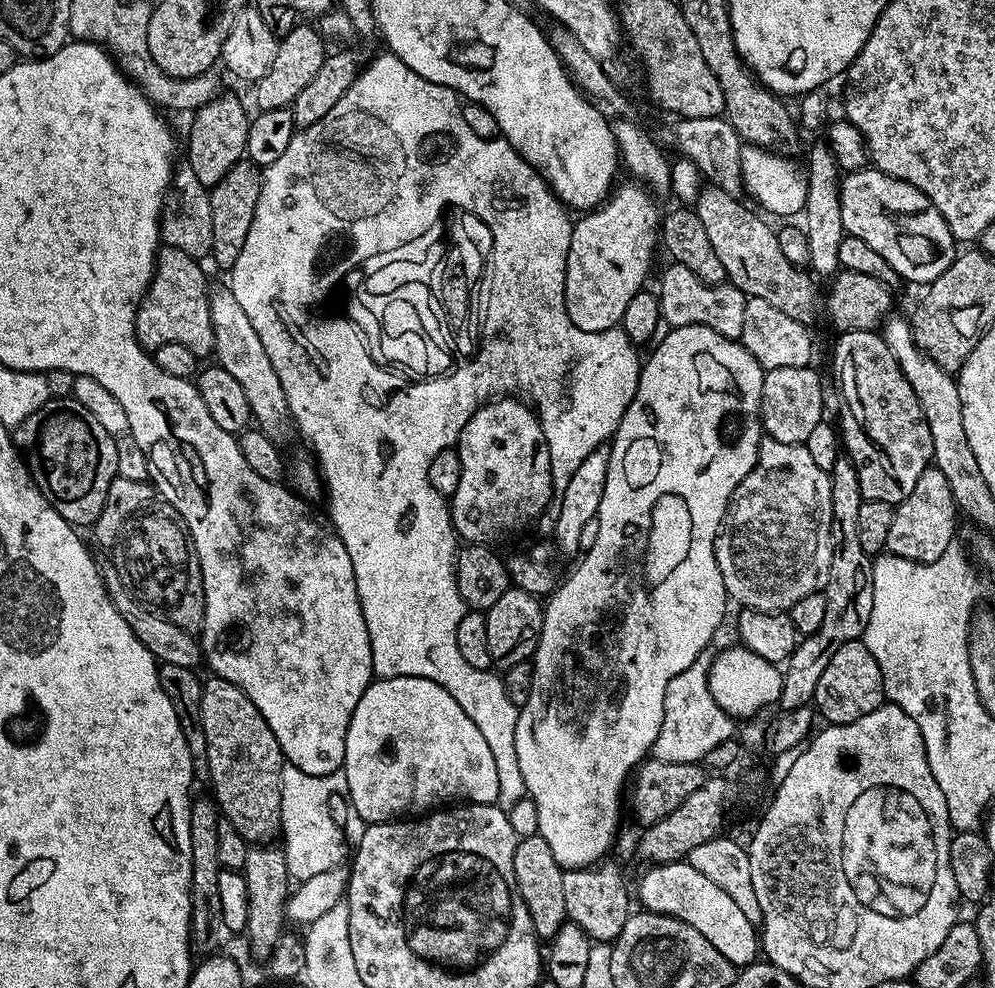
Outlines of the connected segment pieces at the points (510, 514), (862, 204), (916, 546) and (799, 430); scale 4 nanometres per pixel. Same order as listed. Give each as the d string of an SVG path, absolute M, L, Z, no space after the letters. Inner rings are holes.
M493 398L473 416L463 421L458 441L462 478L458 490L450 497L450 515L457 537L470 544L495 545L495 540L508 540L545 515L552 496L550 450L542 434L540 418L523 399Z
M866 166L841 179L839 201L845 233L869 243L905 283L931 284L958 255L957 243L937 207L905 180Z
M935 466L922 470L922 478L918 478L910 498L895 505L895 509L894 522L890 526L890 534L886 537L886 549L891 555L929 564L934 562L934 558L942 558L946 546L954 543L955 536L952 535L956 532L958 509L942 470Z
M782 366L767 369L764 373L758 419L763 431L778 442L804 444L814 431L814 426L818 426L825 419L824 388L820 385L820 376L814 369L812 366Z

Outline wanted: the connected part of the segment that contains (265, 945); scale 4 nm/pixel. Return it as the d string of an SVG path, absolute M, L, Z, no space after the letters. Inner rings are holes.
M276 846L249 847L246 866L242 870L246 878L246 894L250 902L248 927L246 937L251 948L251 955L267 961L280 936L286 932L286 913L288 911L288 898L290 895L290 877L283 847ZM289 884L289 888L288 888Z

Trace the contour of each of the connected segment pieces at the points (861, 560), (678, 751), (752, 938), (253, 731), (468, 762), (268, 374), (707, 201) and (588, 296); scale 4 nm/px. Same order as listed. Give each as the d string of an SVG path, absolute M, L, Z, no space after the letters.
M842 454L838 462L834 462L830 475L832 561L828 584L822 590L826 598L826 615L822 618L822 626L818 626L814 634L803 637L794 654L790 654L787 664L783 665L782 694L778 704L784 710L803 708L813 703L814 690L830 658L834 658L834 653L841 646L846 646L846 642L854 642L863 637L870 622L870 610L874 610L873 557L868 556L858 543L858 510L862 510L865 501L858 486L858 474L847 455Z
M711 655L699 656L693 664L686 666L686 670L682 670L682 674L678 674L678 678L670 682L670 686L666 686L662 730L658 730L656 745L651 751L655 759L695 764L701 758L708 757L710 750L714 750L719 744L729 743L733 739L733 717L724 712L722 706L714 702L714 694L710 694L708 667L712 662Z
M687 862L658 864L649 867L647 871L648 873L640 880L640 900L644 903L641 905L647 911L673 916L686 922L686 926L694 926L694 930L698 930L698 934L702 934L702 938L706 938L706 942L710 942L710 946L714 946L714 950L718 950L718 954L722 954L722 958L726 958L731 964L747 966L757 959L757 925L752 924L750 918L746 918L746 914L742 914L742 909L725 894L722 886L710 882L710 878L705 878L699 870L694 870L694 866L690 866Z
M209 675L202 683L200 721L206 730L208 776L216 791L215 803L223 819L228 820L249 844L269 843L280 832L280 775L286 763L274 730L258 714L258 706L226 678Z
M430 678L373 679L352 711L342 771L346 774L351 811L355 815L357 812L365 825L424 814L453 802L496 804L498 801L498 766L494 766L494 754L490 754L486 738L470 722L470 714L438 682L430 682Z
M213 287L208 294L210 302L210 322L214 326L214 360L222 370L226 370L246 390L246 398L250 398L250 410L255 427L266 434L278 445L283 445L284 427L290 424L286 390L282 390L282 382L278 382L278 374L274 374L274 366L270 366L270 357L266 355L266 346L262 346L262 338L258 338L258 330L246 318L246 310L234 298L231 287Z
M707 185L701 189L694 205L694 211L705 227L715 257L722 263L727 281L742 290L745 296L764 298L782 314L811 325L818 310L815 279L809 271L783 257L777 231L736 199L731 192L716 185Z
M630 182L632 184L617 183L613 187L609 197L600 205L583 213L581 220L577 219L572 226L572 237L570 238L570 254L566 258L566 310L570 314L570 318L574 322L574 326L578 326L578 330L586 330L587 332L601 332L602 330L610 330L617 327L621 323L626 306L630 303L630 298L638 294L645 287L644 279L648 276L648 271L652 268L652 255L655 254L656 248L658 252L658 233L662 223L661 209L656 209L658 203L657 197L649 191L644 184L640 182Z

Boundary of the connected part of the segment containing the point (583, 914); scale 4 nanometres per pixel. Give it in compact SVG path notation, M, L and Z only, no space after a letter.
M605 858L584 868L570 868L562 874L562 895L566 898L566 914L571 923L578 925L593 942L614 942L622 934L630 915L628 908L628 884L624 872Z

